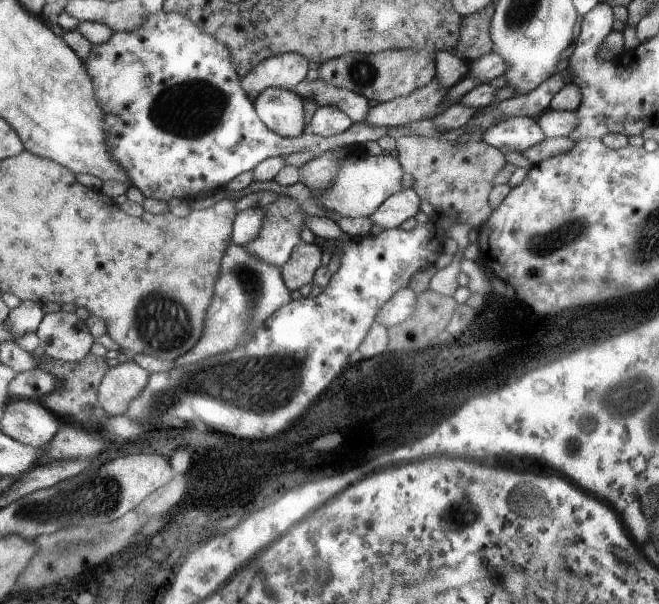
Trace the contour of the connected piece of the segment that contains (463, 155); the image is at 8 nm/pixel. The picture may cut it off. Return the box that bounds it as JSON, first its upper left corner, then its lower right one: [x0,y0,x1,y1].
[396,136,505,228]

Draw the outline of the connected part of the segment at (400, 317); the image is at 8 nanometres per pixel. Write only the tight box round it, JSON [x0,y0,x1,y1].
[374,287,416,329]

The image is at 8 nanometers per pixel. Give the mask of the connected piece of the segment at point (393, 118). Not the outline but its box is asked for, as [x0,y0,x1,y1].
[361,77,448,127]

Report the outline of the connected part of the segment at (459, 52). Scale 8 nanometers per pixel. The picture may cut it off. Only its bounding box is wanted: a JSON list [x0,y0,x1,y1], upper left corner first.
[451,5,495,60]

